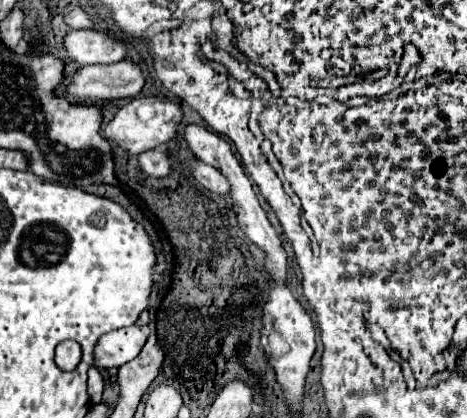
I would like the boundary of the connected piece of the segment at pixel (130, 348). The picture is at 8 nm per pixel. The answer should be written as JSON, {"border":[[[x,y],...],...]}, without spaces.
{"border":[[[127,326],[101,336],[95,348],[95,366],[109,370],[131,362],[143,350],[147,334],[139,326]]]}

